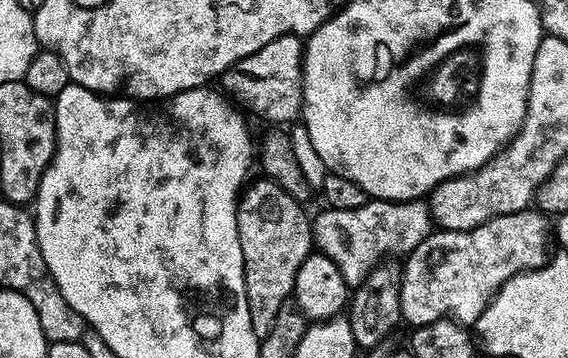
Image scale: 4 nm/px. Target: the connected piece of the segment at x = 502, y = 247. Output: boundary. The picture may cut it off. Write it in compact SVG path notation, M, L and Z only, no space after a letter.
M529 207L518 211L517 213L511 213L510 215L498 215L494 219L490 219L486 223L482 223L478 227L473 229L467 229L466 231L450 231L449 229L443 231L432 231L428 237L422 239L420 243L412 252L407 254L406 260L403 262L402 272L400 275L400 315L405 322L409 321L409 326L419 327L422 325L429 325L435 321L442 321L445 319L451 319L453 321L459 321L461 325L465 327L475 326L476 320L482 315L482 311L486 311L486 307L492 302L496 292L502 288L504 284L509 281L514 275L524 273L527 269L541 269L545 261L549 260L550 252L548 253L548 237L550 241L550 221L545 214L537 211L535 208Z

